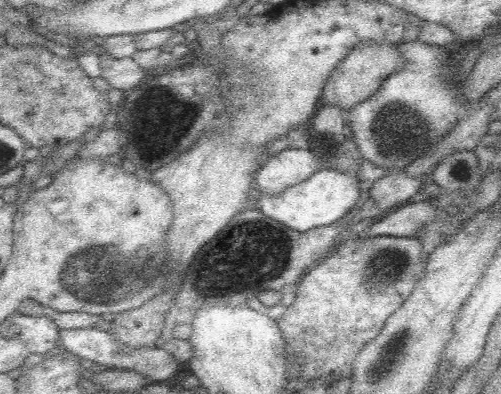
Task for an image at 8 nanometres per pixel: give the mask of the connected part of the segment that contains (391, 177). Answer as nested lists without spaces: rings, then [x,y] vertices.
[[[389,172],[387,176],[379,178],[371,188],[373,206],[379,210],[400,207],[409,198],[421,191],[421,177],[413,176],[408,172]]]

